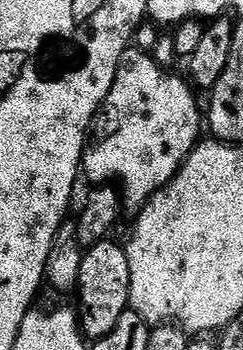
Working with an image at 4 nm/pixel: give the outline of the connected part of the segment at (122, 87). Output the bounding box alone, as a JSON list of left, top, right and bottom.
[81,46,204,210]

